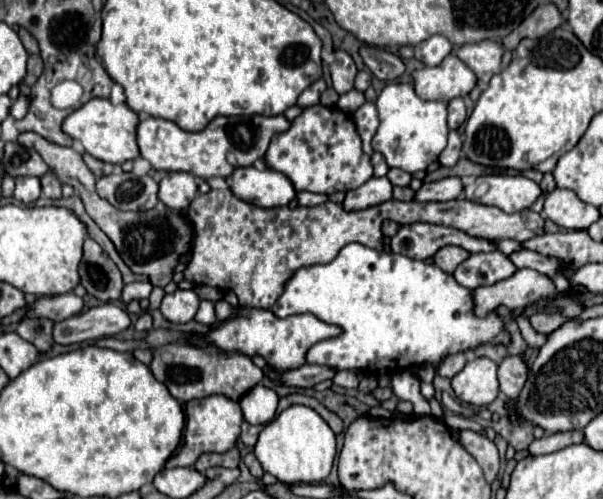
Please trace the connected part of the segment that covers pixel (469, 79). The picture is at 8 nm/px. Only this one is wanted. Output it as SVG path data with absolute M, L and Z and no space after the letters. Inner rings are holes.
M449 54L439 66L425 66L411 74L415 94L421 100L443 100L449 102L459 96L467 96L475 86L473 70L465 66L455 54Z

